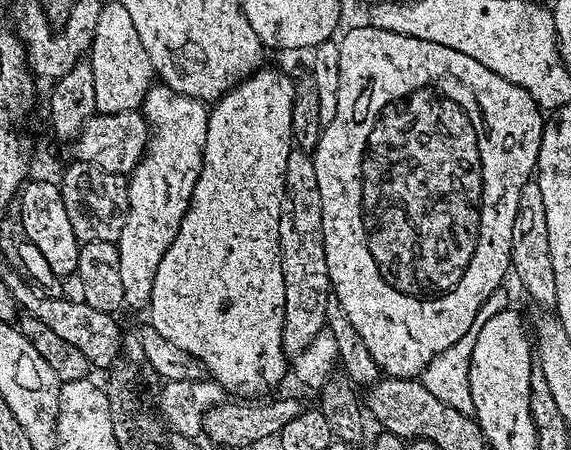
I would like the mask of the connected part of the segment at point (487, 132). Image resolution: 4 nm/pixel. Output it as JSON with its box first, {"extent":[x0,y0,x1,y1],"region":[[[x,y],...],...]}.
{"extent":[311,27,546,380],"region":[[[363,27],[352,28],[344,37],[342,37],[343,35],[339,37],[338,110],[334,110],[334,118],[330,118],[330,122],[324,125],[324,131],[320,133],[320,141],[316,151],[311,153],[311,157],[314,162],[314,174],[318,174],[318,194],[322,198],[322,234],[326,246],[328,282],[334,293],[334,299],[340,303],[342,310],[346,310],[346,318],[350,318],[354,330],[358,330],[358,338],[362,338],[362,342],[366,342],[366,350],[370,350],[374,362],[378,362],[381,373],[385,377],[397,376],[403,380],[410,380],[419,377],[423,373],[424,367],[438,354],[442,354],[442,350],[454,346],[454,342],[465,339],[472,332],[474,318],[478,314],[478,310],[486,302],[490,293],[497,291],[503,285],[500,283],[503,282],[504,275],[509,275],[512,263],[510,218],[518,210],[518,194],[522,194],[522,186],[530,183],[536,171],[536,159],[538,158],[540,143],[544,137],[546,117],[544,117],[545,113],[542,109],[534,102],[534,98],[530,98],[530,94],[526,90],[522,90],[522,86],[514,86],[514,82],[506,82],[506,78],[494,74],[494,70],[486,70],[486,66],[482,66],[482,62],[474,62],[474,58],[470,58],[467,54],[458,54],[458,50],[450,50],[450,46],[442,46],[438,42],[426,42],[418,38],[410,38],[406,34],[394,34],[390,30],[382,30],[381,28]]]}

